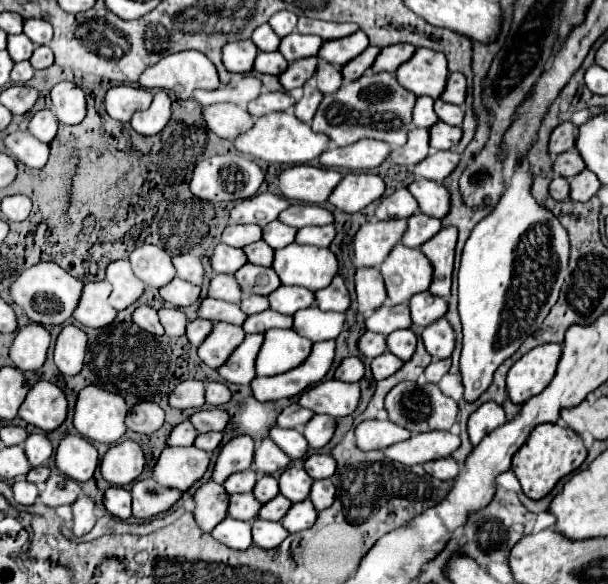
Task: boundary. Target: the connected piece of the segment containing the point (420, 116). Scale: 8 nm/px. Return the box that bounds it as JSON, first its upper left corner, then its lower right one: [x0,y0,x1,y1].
[413,96,439,128]

